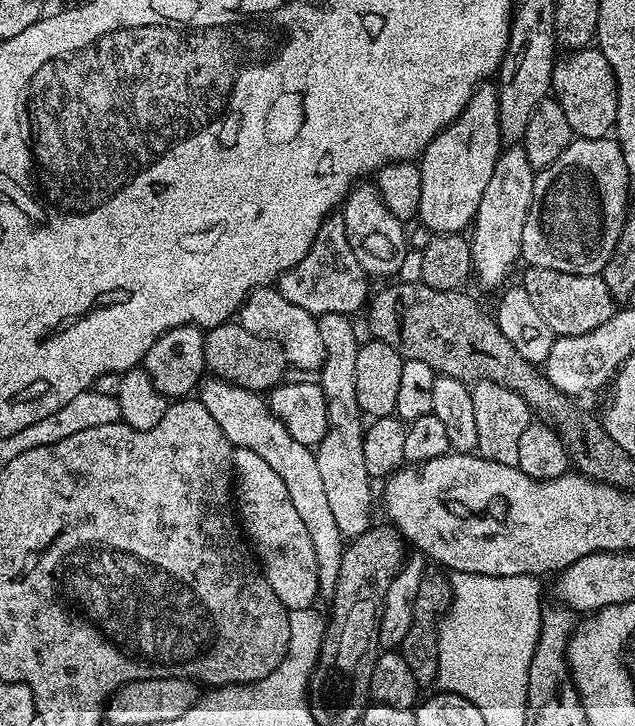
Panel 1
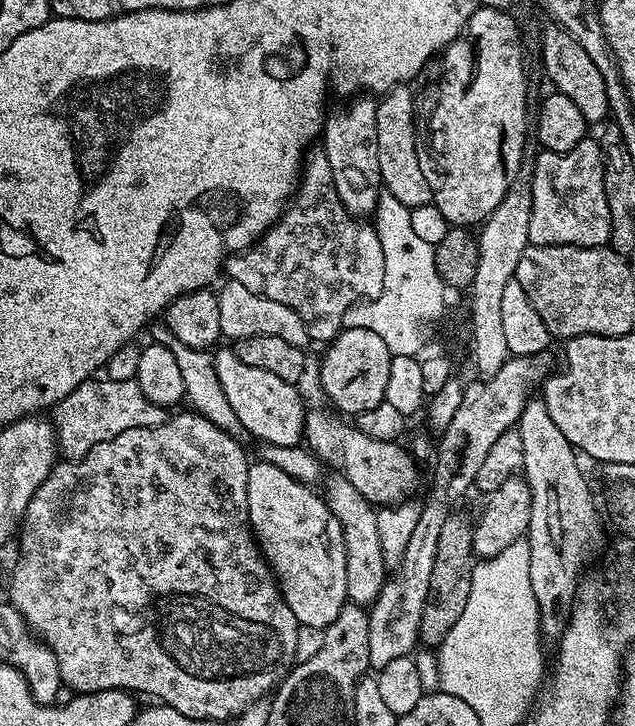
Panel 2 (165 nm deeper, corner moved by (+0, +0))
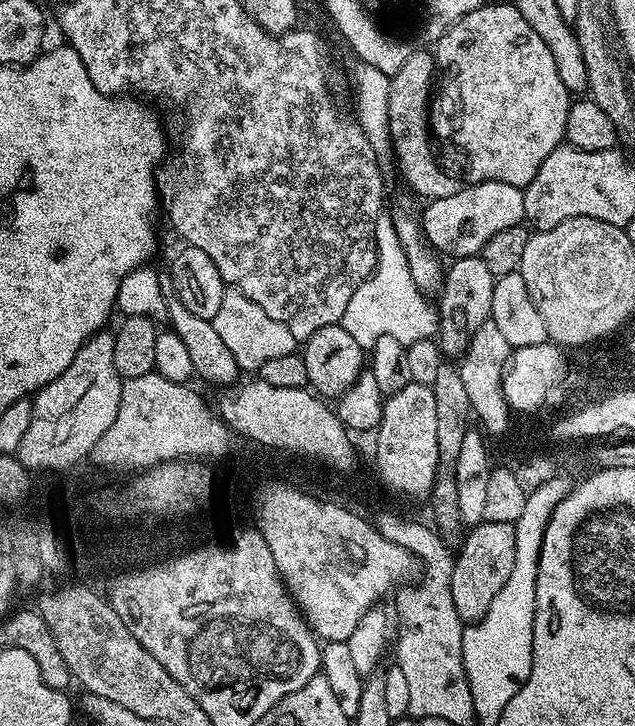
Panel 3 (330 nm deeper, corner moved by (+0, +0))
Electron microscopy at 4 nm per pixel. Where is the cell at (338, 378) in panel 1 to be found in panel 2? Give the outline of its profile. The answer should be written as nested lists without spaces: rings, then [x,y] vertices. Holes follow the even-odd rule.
[[[343,474],[335,475],[329,478],[328,485],[322,489],[322,495],[334,518],[338,518],[342,526],[348,600],[361,606],[371,606],[378,598],[386,581],[382,542],[378,539],[377,509],[369,500],[362,498],[358,490],[354,490],[354,486]]]

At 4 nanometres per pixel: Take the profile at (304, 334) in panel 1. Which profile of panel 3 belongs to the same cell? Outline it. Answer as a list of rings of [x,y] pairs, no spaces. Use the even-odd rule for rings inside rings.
[[[228,286],[224,289],[222,306],[218,306],[218,314],[214,314],[212,319],[214,330],[218,330],[218,338],[222,338],[222,343],[226,350],[238,362],[242,370],[259,370],[263,364],[270,362],[270,358],[282,358],[282,354],[290,354],[297,351],[298,342],[294,334],[282,322],[274,322],[258,302],[246,298],[237,288]]]

